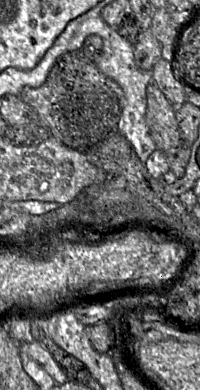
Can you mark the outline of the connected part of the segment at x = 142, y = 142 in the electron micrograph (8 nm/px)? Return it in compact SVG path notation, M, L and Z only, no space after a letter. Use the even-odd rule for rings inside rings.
M101 16L85 20L70 40L70 51L81 49L88 35L97 34L103 40L103 51L98 58L92 60L97 68L107 77L114 80L124 92L124 108L118 123L118 133L123 135L132 145L135 153L143 164L156 150L155 142L150 136L146 124L146 89L152 82L152 72L140 69L134 59L134 45L118 34L115 28L110 27Z

